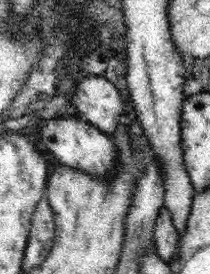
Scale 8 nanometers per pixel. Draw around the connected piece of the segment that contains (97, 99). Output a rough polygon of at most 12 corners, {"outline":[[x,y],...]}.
{"outline":[[84,76],[71,104],[112,135],[123,98],[106,77]]}

